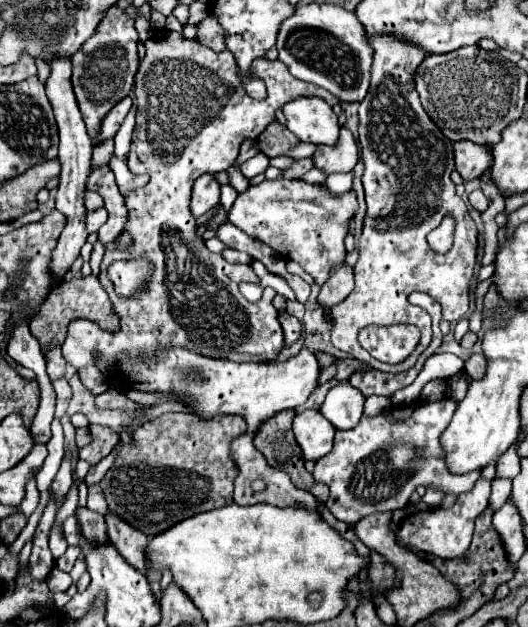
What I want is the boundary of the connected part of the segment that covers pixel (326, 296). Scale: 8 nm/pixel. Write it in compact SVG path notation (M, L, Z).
M343 265L339 269L331 271L331 277L323 283L317 301L321 303L321 307L329 309L331 305L337 305L339 301L343 301L353 289L353 269Z

